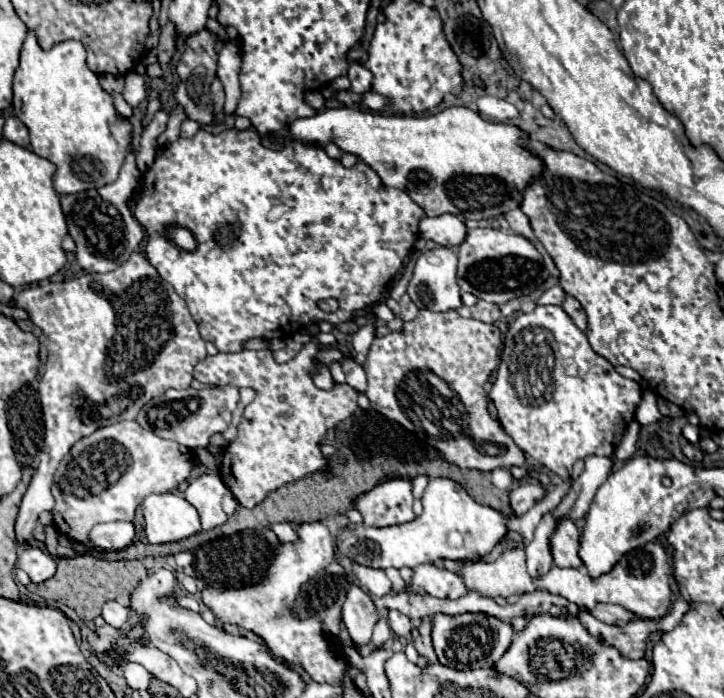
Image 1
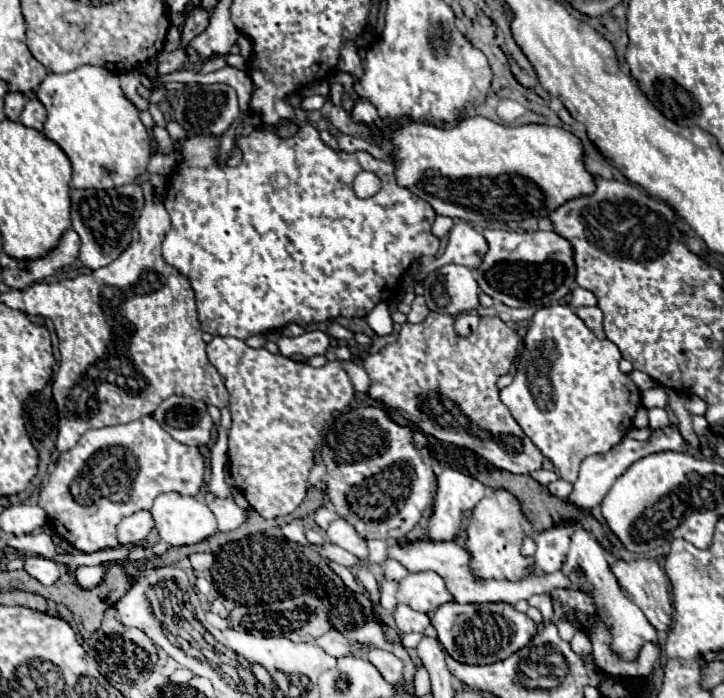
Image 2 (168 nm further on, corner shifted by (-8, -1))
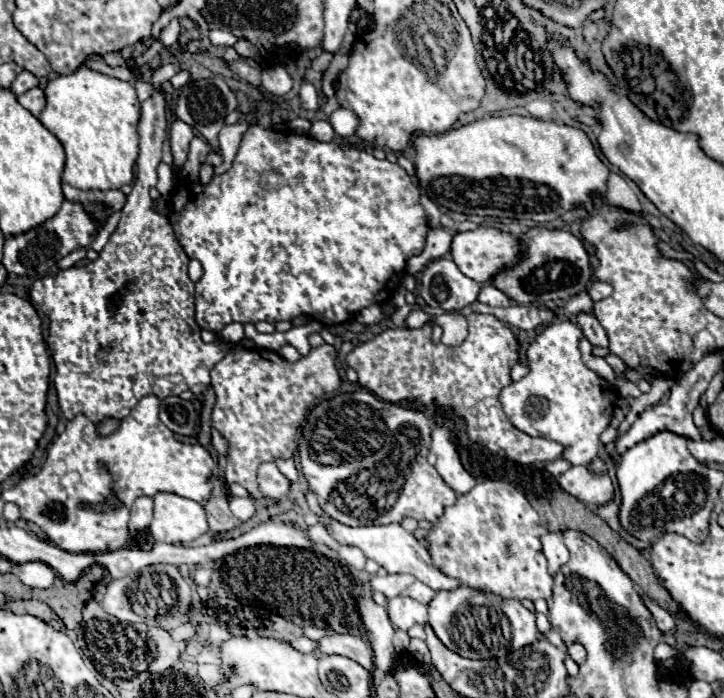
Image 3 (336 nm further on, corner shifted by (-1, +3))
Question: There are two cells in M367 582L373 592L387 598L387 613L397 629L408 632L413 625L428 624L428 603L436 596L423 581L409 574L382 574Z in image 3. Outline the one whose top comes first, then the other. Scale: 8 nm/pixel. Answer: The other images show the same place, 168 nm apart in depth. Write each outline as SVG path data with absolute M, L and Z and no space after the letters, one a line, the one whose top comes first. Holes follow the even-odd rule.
M382 574L384 577L372 577L367 582L373 592L379 592L380 595L386 596L387 600L399 596L407 596L424 605L428 605L436 596L433 591L423 581L409 574Z
M407 596L387 600L387 613L397 629L408 632L413 625L428 624L428 606Z

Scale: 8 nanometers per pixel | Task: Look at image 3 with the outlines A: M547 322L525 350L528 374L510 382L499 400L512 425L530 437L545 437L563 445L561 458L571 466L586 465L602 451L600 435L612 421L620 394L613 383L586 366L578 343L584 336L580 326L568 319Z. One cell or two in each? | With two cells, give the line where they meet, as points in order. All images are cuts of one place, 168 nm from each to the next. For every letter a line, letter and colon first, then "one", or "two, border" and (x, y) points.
A: one

